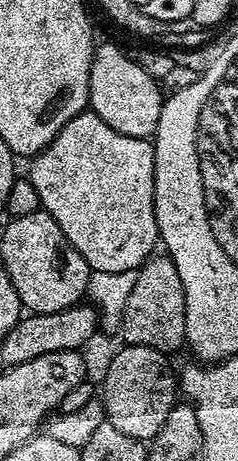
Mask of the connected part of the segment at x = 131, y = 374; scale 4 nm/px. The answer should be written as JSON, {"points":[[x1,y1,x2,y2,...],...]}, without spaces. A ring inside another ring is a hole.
{"points":[[123,344,103,374,101,401,106,421,125,432,125,436,138,438,144,444,150,443,157,432,161,432,165,420,169,420,169,412,177,405,177,374,171,371,171,362,167,358,170,357,162,350]]}

